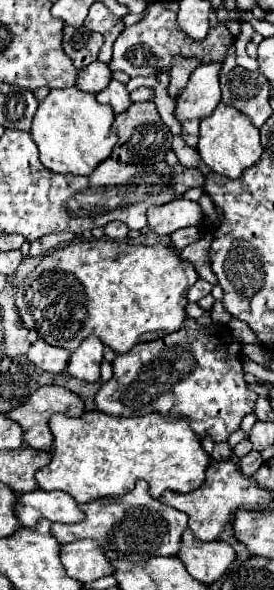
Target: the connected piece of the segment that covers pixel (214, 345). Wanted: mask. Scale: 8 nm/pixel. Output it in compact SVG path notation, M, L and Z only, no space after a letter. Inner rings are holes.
M185 319L183 327L149 343L137 343L129 353L117 355L113 361L113 377L101 385L95 405L107 415L139 417L147 413L169 415L173 407L185 407L185 415L197 425L203 437L211 433L215 443L227 441L239 429L241 419L255 411L257 393L251 393L243 379L241 343L233 339L229 329L211 325L199 327L193 319Z

